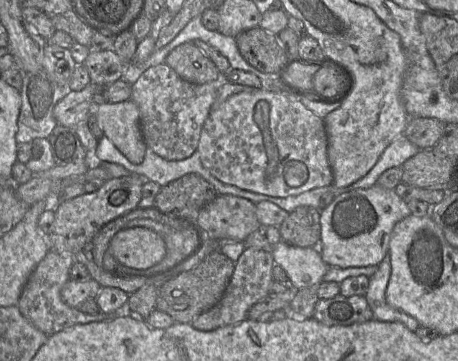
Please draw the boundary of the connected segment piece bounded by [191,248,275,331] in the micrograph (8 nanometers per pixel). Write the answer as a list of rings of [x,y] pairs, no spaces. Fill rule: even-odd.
[[[246,248],[235,262],[234,273],[222,298],[212,308],[196,317],[191,323],[192,326],[200,331],[211,331],[248,318],[251,307],[269,295],[269,287],[274,281],[274,264],[272,252],[260,248]]]

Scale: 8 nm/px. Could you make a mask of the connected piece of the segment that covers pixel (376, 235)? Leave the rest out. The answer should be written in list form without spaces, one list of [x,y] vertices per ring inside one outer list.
[[[376,183],[367,189],[356,189],[336,197],[320,213],[321,238],[318,249],[329,268],[354,268],[379,265],[388,253],[389,241],[394,226],[411,215],[407,204],[394,191]]]

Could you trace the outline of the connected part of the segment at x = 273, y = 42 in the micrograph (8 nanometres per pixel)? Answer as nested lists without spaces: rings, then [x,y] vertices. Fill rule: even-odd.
[[[259,26],[241,32],[235,41],[245,61],[262,73],[277,75],[289,62],[277,35]]]

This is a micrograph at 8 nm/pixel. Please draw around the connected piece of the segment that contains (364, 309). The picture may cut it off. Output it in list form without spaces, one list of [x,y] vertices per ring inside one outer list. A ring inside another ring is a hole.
[[[340,294],[331,299],[319,299],[315,305],[313,318],[327,326],[350,326],[373,319],[373,313],[365,296],[344,297]]]

